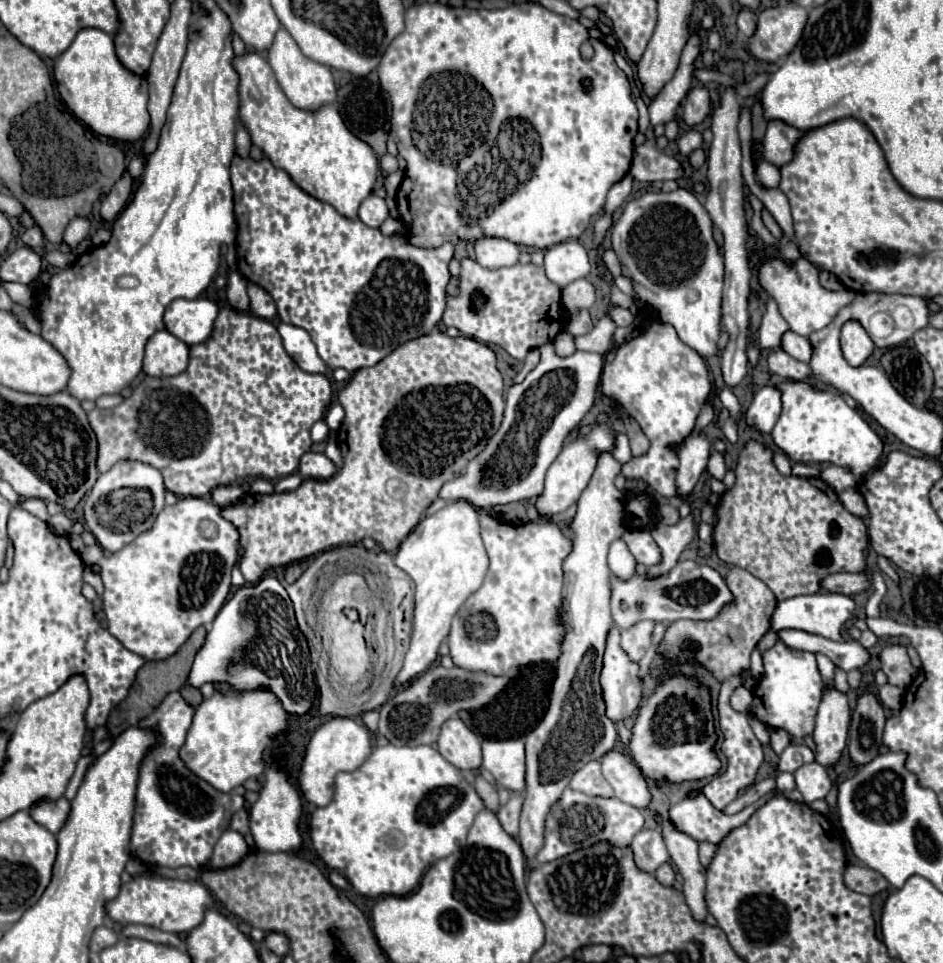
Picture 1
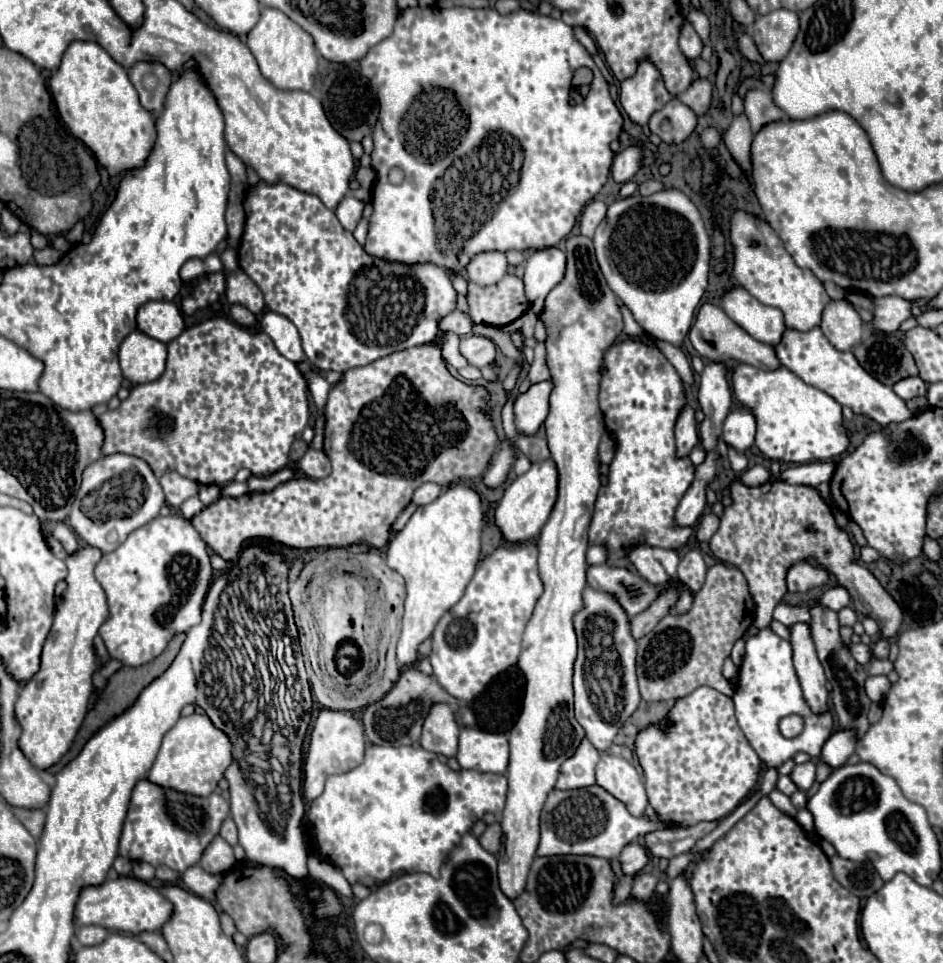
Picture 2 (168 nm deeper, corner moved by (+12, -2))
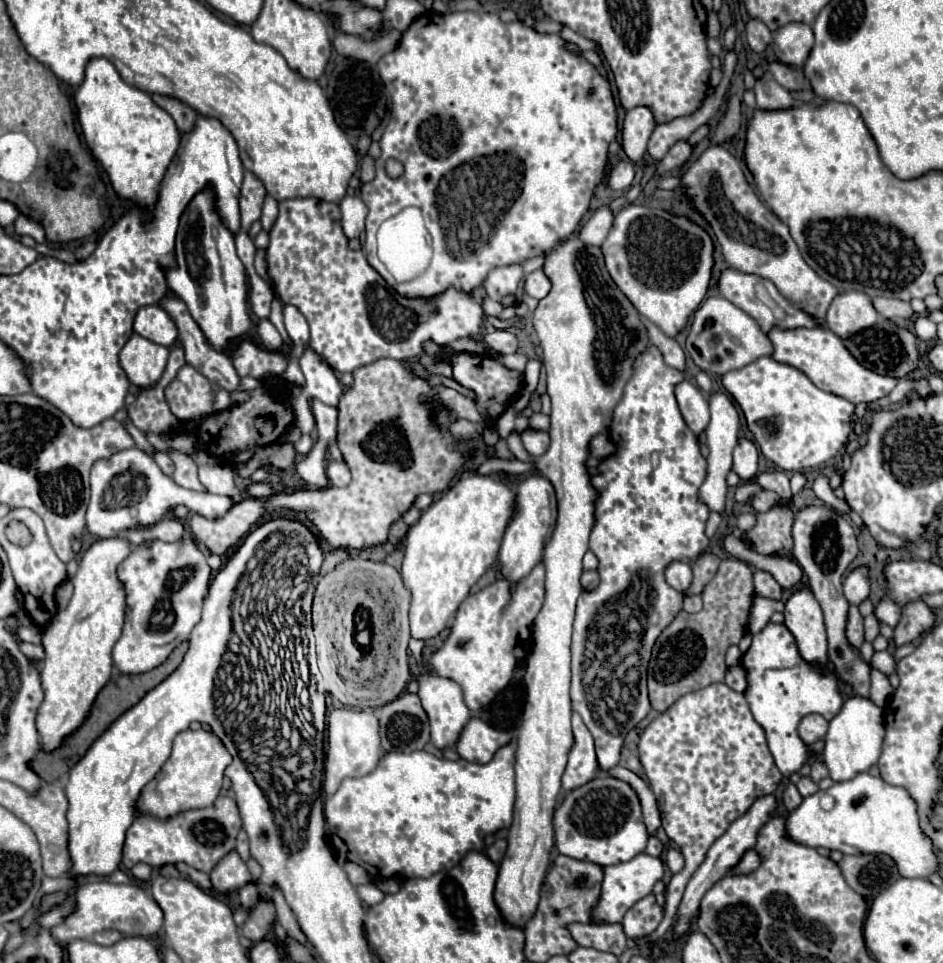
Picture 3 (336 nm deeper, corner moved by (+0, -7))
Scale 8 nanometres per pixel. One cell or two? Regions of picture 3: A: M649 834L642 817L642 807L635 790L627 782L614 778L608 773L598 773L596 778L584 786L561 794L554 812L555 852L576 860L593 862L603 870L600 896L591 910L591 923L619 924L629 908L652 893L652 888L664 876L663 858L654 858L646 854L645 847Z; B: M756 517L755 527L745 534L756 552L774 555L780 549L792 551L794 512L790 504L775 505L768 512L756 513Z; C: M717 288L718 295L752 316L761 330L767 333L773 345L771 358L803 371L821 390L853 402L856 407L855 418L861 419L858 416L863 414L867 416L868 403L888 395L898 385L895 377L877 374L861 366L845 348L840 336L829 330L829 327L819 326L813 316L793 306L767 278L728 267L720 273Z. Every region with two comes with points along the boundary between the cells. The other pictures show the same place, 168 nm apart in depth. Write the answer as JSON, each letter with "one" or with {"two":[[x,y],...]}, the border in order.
{"A":{"two":[[644,851],[634,855],[627,861],[602,867]]},"B":"one","C":{"two":[[818,326],[812,328],[803,326],[779,328],[775,325],[768,333]]}}

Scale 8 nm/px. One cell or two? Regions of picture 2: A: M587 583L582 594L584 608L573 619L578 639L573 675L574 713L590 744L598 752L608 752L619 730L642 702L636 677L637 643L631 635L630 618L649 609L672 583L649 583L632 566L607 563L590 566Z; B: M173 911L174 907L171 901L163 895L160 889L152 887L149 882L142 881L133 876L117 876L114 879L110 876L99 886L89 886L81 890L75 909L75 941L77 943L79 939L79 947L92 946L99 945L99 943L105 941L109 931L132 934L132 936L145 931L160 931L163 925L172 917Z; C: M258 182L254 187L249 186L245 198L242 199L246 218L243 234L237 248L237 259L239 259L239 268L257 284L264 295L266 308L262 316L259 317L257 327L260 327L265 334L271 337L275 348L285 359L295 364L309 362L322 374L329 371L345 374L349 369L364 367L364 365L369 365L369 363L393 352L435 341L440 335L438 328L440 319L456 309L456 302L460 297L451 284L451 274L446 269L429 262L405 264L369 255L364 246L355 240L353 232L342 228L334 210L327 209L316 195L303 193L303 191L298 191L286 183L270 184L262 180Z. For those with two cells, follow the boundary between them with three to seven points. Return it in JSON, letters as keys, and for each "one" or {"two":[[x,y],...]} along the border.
{"A":{"two":[[588,586],[610,594],[630,617]]},"B":{"two":[[76,928],[84,924],[97,924],[109,930]]},"C":{"two":[[265,310],[268,309],[282,314],[296,328],[301,339],[302,351],[307,361]]}}

